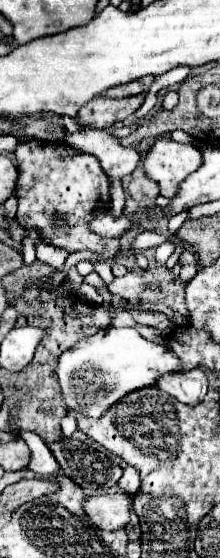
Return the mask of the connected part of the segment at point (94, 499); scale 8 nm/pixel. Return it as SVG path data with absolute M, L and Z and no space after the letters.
M115 492L89 496L83 502L85 514L101 530L121 530L129 522L129 494Z

